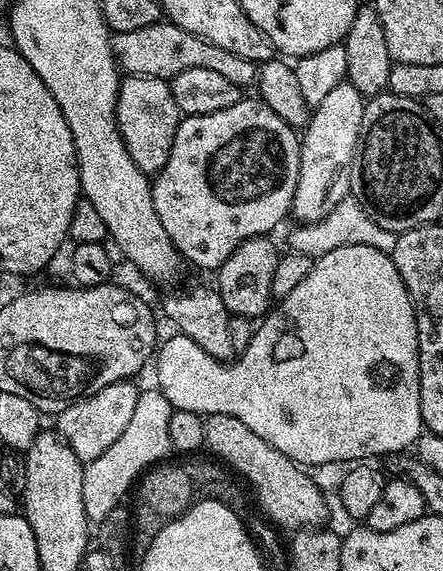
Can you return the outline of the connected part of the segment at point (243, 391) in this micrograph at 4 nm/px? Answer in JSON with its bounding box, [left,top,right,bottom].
[154,246,424,466]

